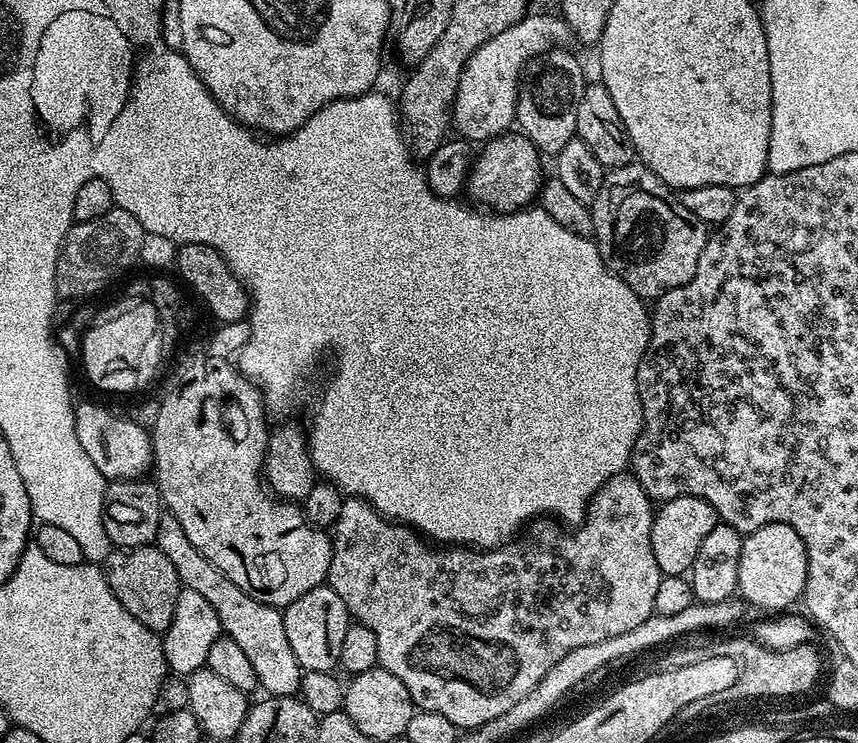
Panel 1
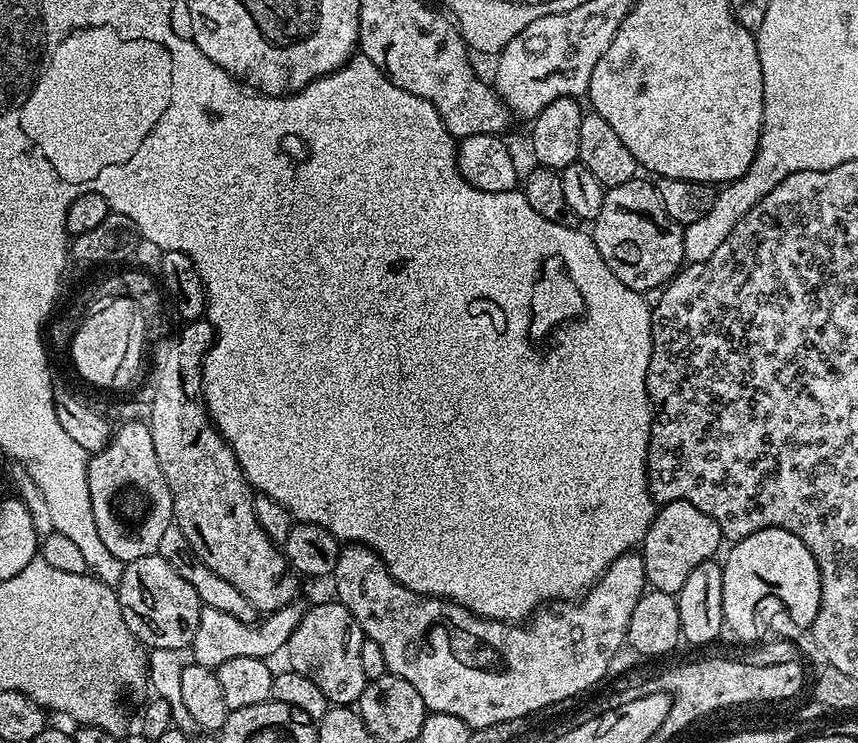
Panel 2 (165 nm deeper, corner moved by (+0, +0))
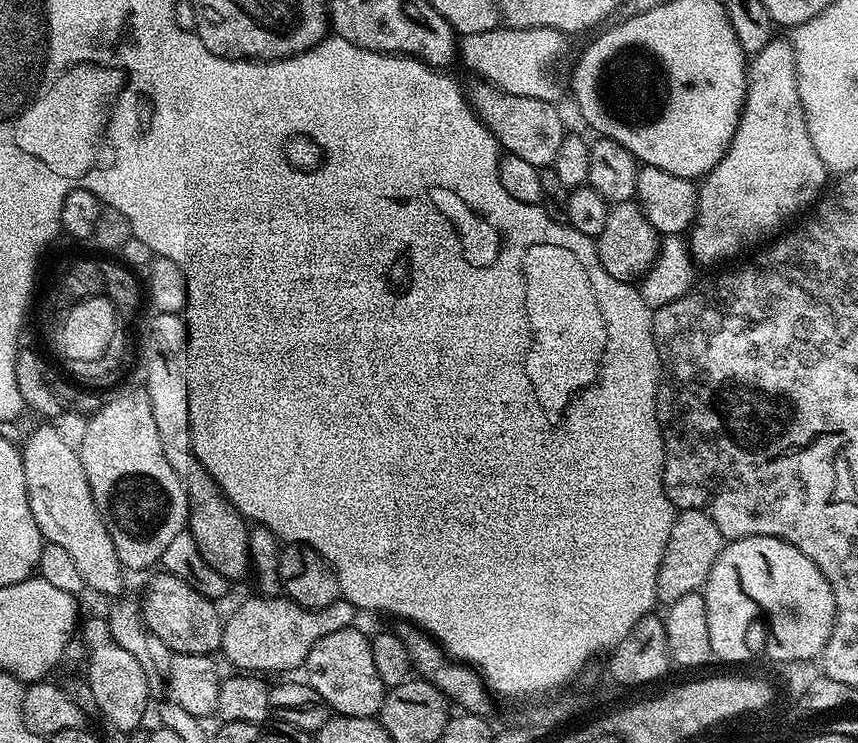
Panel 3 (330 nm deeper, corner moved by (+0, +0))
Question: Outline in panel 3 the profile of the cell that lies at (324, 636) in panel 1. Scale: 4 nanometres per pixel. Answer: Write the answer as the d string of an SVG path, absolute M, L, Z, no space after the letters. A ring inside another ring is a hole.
M353 626L346 630L334 630L334 634L318 638L310 649L302 672L308 675L305 676L308 685L326 698L329 709L335 715L372 718L380 711L386 689L374 666L371 639L367 635L364 637L358 629Z

